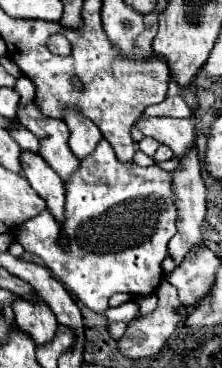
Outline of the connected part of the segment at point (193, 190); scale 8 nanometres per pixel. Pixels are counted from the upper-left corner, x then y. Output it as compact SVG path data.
M196 146L190 148L190 152L186 152L186 156L178 156L178 160L180 160L180 166L172 172L172 176L174 176L174 204L178 204L178 220L176 220L178 232L174 234L174 238L168 244L170 256L174 258L176 264L182 262L182 258L190 252L192 246L204 242L200 226L206 216L206 188L204 188L202 174L200 174L198 148Z

